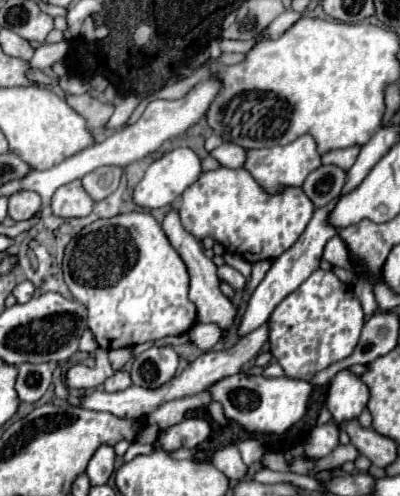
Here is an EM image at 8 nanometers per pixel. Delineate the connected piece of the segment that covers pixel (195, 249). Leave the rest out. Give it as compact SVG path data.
M170 211L170 213L166 215L166 219L162 221L162 227L164 227L164 231L166 231L166 235L168 235L172 247L178 251L178 255L182 257L182 261L184 261L186 267L188 267L188 275L190 275L190 293L188 293L188 295L190 295L190 301L196 305L196 311L198 311L196 321L198 321L198 323L214 323L214 325L220 327L222 333L226 333L226 331L234 325L234 319L236 319L238 309L236 309L236 305L234 305L226 295L220 293L220 289L218 289L216 265L204 255L204 251L200 249L198 241L194 239L194 235L188 233L188 231L182 227L180 217L178 217L176 211Z

